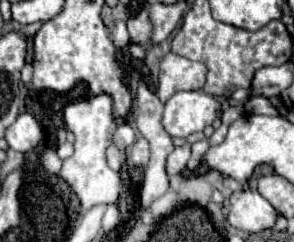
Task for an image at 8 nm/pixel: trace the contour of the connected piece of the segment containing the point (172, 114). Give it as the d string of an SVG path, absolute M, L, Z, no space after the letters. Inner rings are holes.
M178 91L166 105L162 115L162 125L172 137L188 137L190 133L202 131L206 125L212 125L220 103L200 91Z

